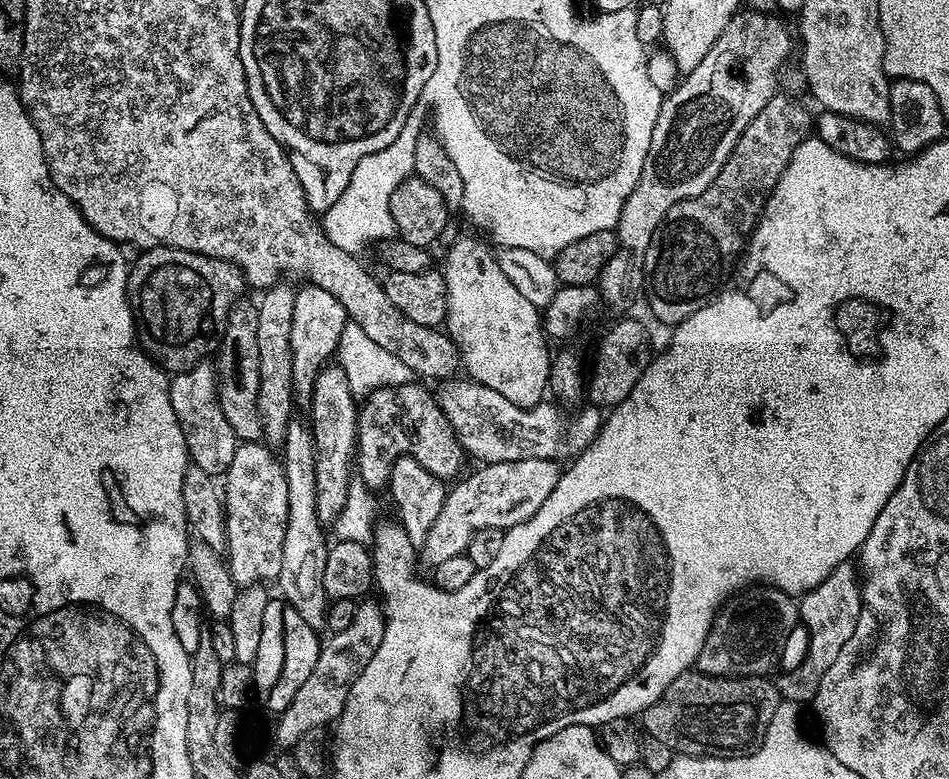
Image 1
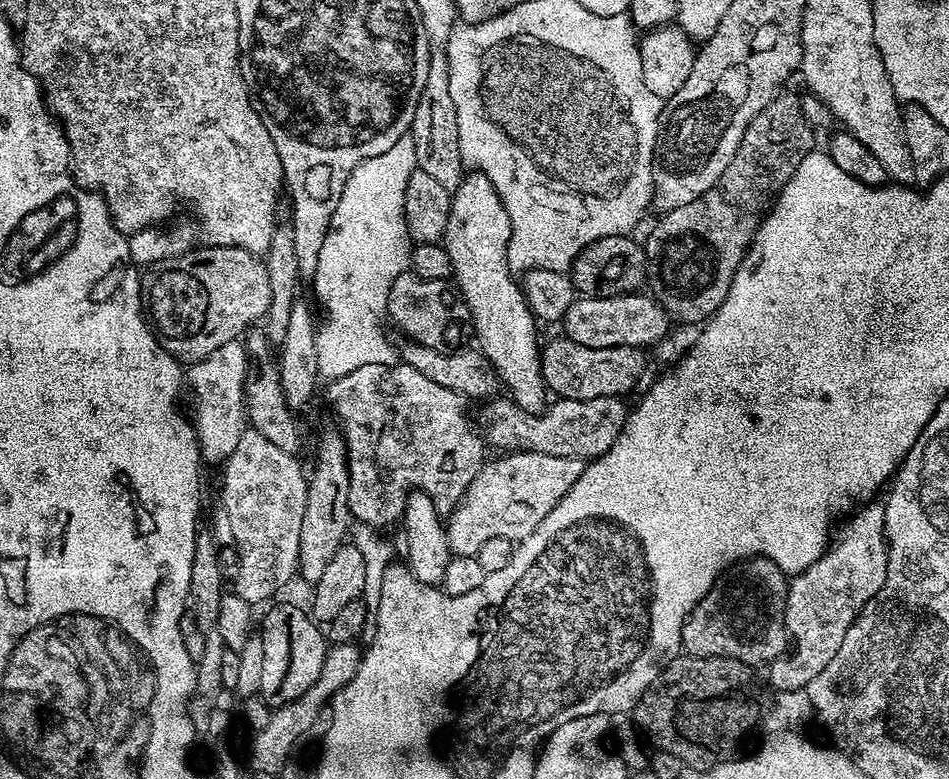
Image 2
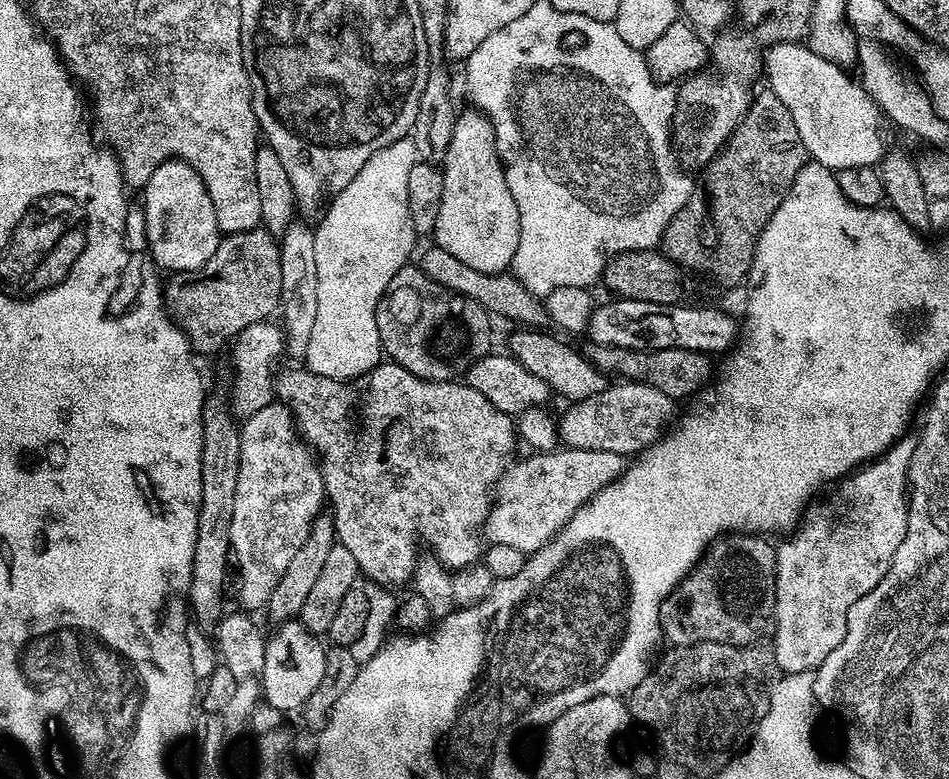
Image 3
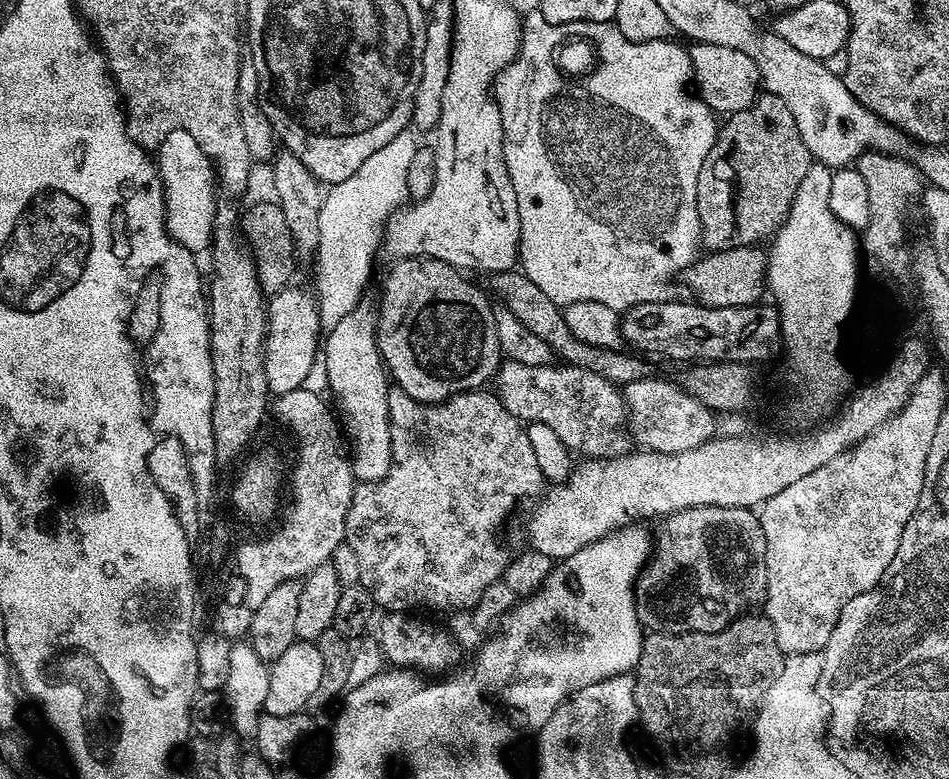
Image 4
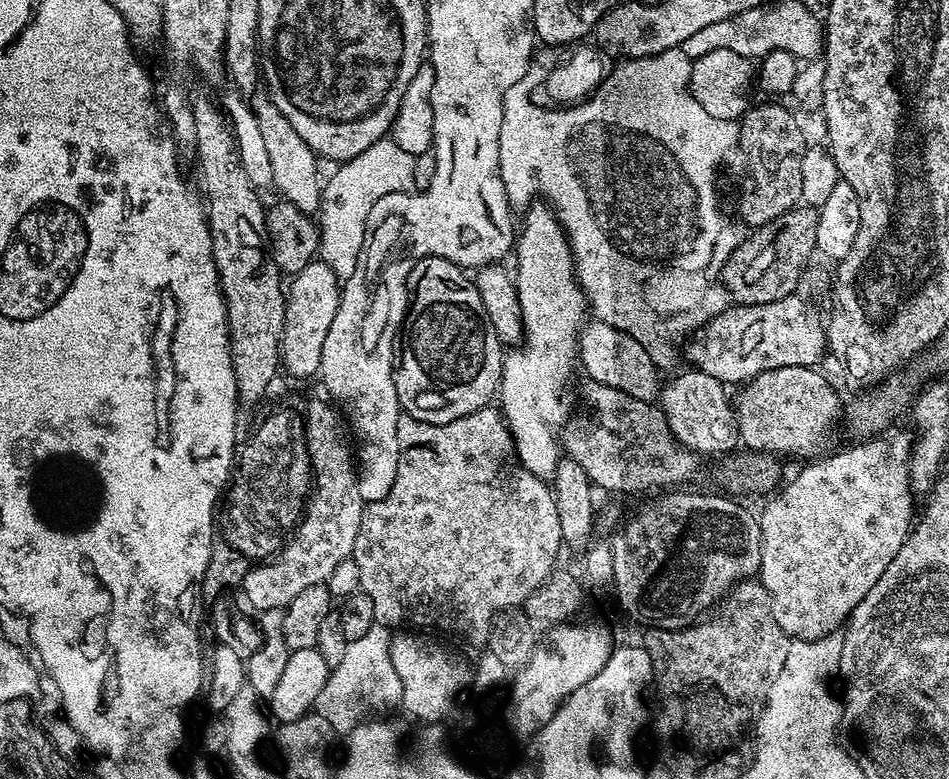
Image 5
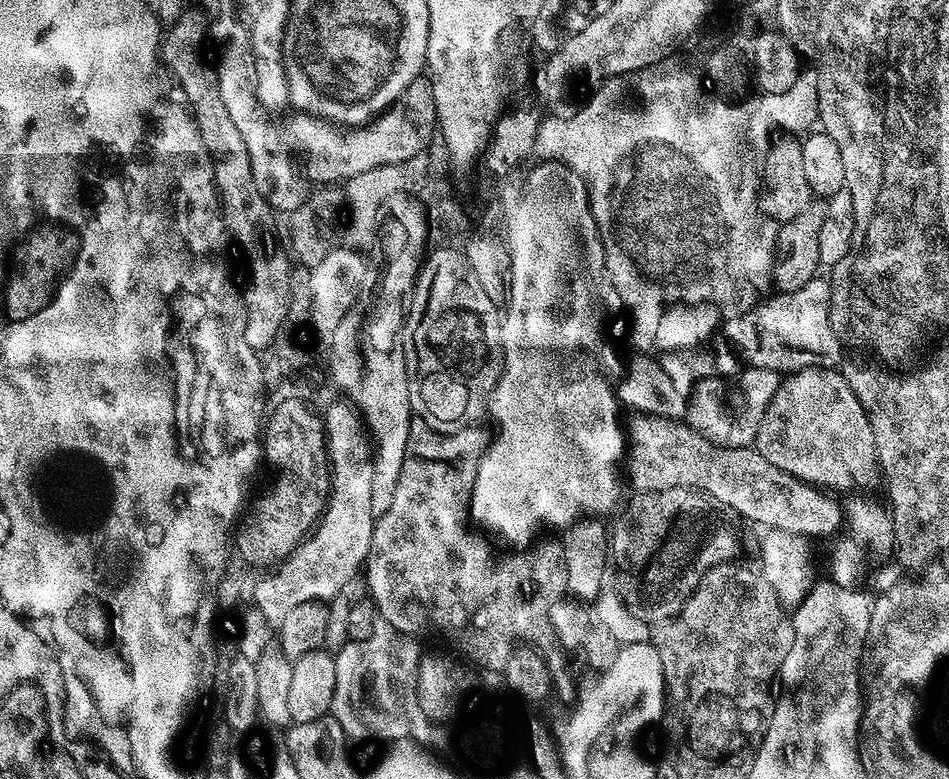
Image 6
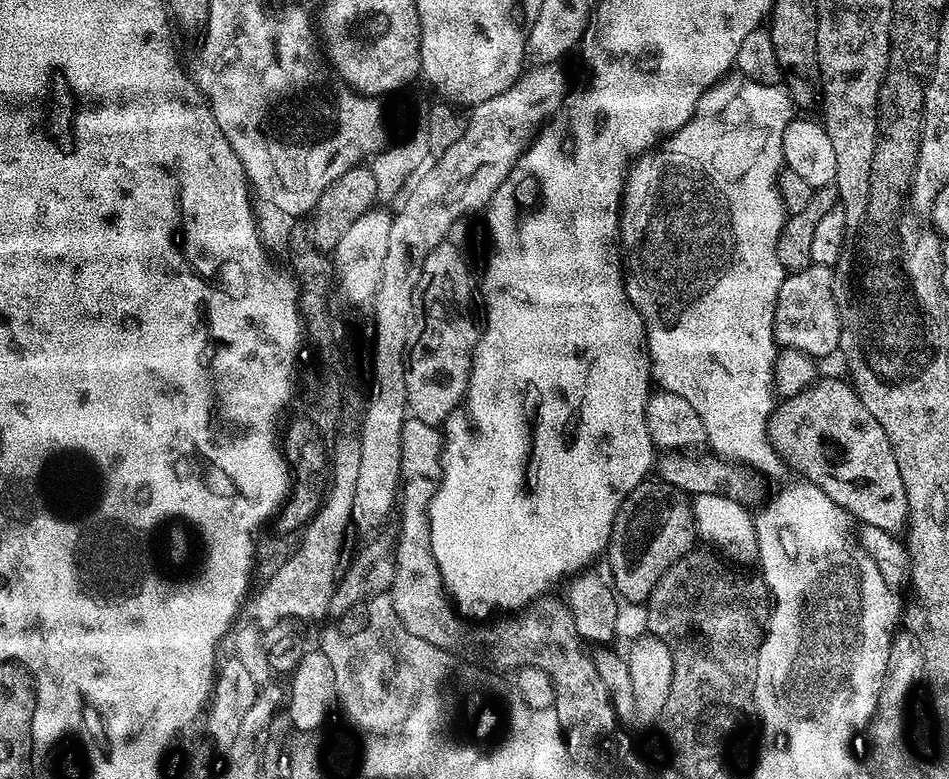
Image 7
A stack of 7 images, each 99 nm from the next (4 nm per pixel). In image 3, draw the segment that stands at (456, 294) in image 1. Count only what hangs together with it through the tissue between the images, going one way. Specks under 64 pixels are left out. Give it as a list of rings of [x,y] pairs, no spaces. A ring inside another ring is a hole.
[[[479,110],[461,111],[442,161],[444,185],[434,231],[435,247],[450,250],[454,258],[486,274],[507,272],[520,241],[518,202],[506,186],[504,166],[496,149],[492,124]]]

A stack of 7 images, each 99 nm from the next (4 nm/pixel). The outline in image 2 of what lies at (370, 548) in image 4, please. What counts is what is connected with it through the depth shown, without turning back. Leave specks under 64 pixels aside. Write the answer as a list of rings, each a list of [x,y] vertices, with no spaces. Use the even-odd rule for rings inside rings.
[[[249,331],[242,340],[248,355],[248,373],[244,379],[244,407],[248,410],[248,423],[252,430],[262,434],[282,450],[293,454],[299,453],[300,432],[296,429],[297,417],[288,408],[286,398],[283,396],[278,356],[274,351],[273,341],[268,339],[267,331],[256,331]],[[403,362],[358,366],[358,370],[350,370],[350,374],[346,374],[342,378],[331,381],[327,387],[328,404],[336,411],[336,416],[340,419],[338,428],[343,435],[345,446],[348,448],[350,476],[349,510],[351,515],[355,517],[361,525],[367,526],[373,530],[381,530],[380,528],[386,527],[387,524],[394,523],[395,520],[397,523],[404,515],[404,507],[408,501],[410,490],[419,490],[426,493],[434,502],[434,506],[437,510],[442,514],[451,514],[452,511],[460,505],[460,499],[466,494],[470,482],[474,482],[478,470],[486,463],[486,455],[484,456],[486,441],[483,435],[478,431],[473,417],[472,420],[468,417],[469,405],[466,403],[463,396],[454,394],[454,390],[450,390],[446,386],[438,386],[438,382],[433,382],[433,380],[426,378],[418,370],[414,370],[414,366],[410,366]]]

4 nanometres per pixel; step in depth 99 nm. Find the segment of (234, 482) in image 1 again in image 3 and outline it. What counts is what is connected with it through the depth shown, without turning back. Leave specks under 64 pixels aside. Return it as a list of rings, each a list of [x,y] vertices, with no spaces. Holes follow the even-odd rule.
[[[276,400],[247,417],[240,429],[238,481],[234,490],[233,521],[228,531],[234,562],[235,565],[237,562],[240,570],[238,594],[245,611],[261,611],[267,605],[296,552],[308,539],[312,525],[321,515],[326,501],[322,466],[313,449],[301,438],[291,409]]]

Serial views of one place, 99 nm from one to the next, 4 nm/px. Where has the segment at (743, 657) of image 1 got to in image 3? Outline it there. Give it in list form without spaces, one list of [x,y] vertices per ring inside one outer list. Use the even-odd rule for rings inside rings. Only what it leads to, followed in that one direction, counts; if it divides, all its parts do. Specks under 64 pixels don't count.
[[[734,532],[725,534],[719,540],[712,541],[708,545],[708,551],[701,556],[696,567],[684,577],[684,580],[678,587],[672,591],[669,599],[660,605],[660,627],[662,636],[669,645],[681,648],[682,646],[690,646],[691,644],[701,644],[702,642],[722,642],[723,644],[733,644],[734,646],[747,646],[749,644],[760,644],[761,641],[773,631],[774,621],[776,619],[776,550],[770,543],[767,544],[765,537],[760,534],[750,532]]]

